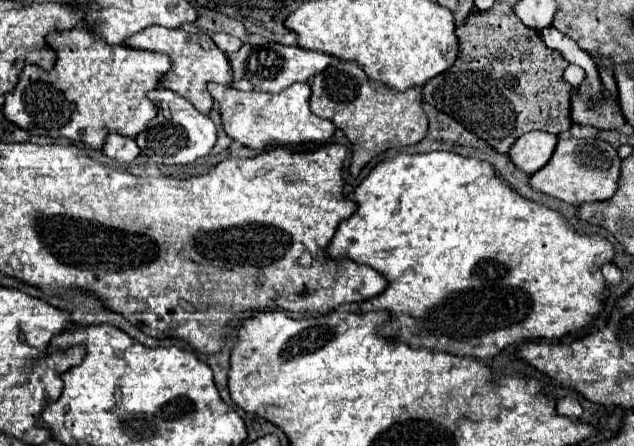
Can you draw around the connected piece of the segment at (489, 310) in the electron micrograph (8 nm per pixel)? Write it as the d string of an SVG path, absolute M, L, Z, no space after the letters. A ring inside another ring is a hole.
M430 151L430 153L396 153L392 157L386 157L380 161L370 175L348 195L352 201L358 203L356 213L350 219L344 219L336 235L330 243L332 257L350 257L356 263L370 265L372 269L380 271L388 281L388 289L380 293L378 297L372 297L370 301L360 303L360 311L388 311L392 313L392 321L386 323L380 331L388 339L404 341L410 347L430 347L438 351L450 351L454 355L470 355L478 359L488 359L504 351L512 343L528 341L528 339L552 339L562 337L566 333L574 333L594 321L594 317L604 309L604 303L600 299L600 293L606 289L606 283L600 275L600 267L606 263L612 263L614 259L614 245L604 239L602 235L588 235L578 233L568 225L568 221L556 211L542 203L530 201L522 195L518 195L516 189L506 185L506 181L496 173L496 169L488 161L478 161L474 157L464 157L452 151Z

